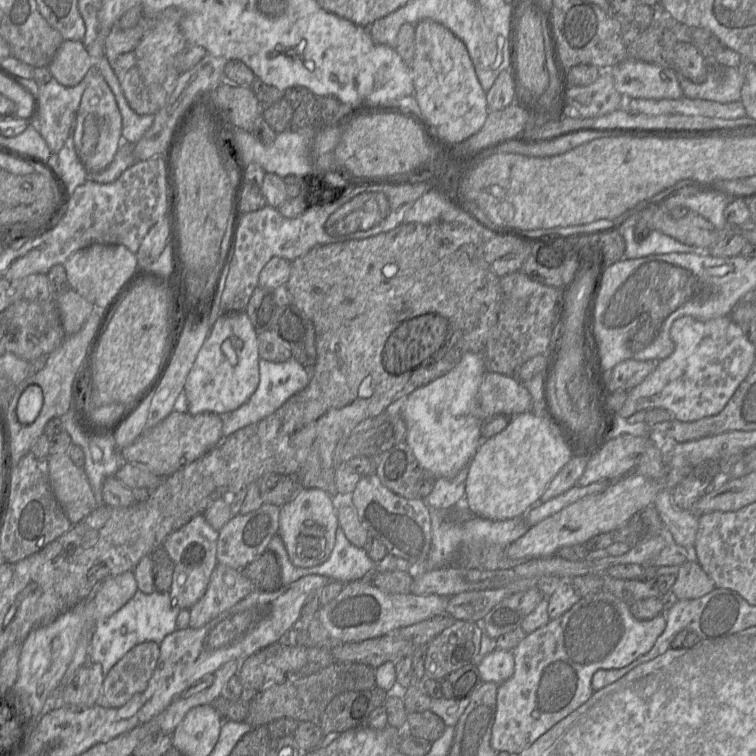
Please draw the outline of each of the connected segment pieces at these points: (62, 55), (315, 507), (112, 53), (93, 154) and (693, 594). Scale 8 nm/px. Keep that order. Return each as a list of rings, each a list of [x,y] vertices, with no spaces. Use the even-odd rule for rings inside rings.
[[[63,40],[48,65],[50,73],[61,85],[78,85],[92,66],[92,58],[82,41]]]
[[[301,487],[292,499],[280,507],[278,534],[294,566],[307,568],[325,562],[335,545],[338,528],[336,500],[333,495],[321,489]]]
[[[168,7],[156,17],[143,17],[133,28],[123,29],[121,27],[112,27],[106,38],[105,57],[118,78],[129,106],[138,115],[155,115],[165,105],[175,87],[175,82],[180,74],[174,67],[174,59],[188,44],[180,29],[182,17],[182,9]]]
[[[97,72],[82,94],[75,117],[74,147],[88,173],[98,173],[113,160],[121,137],[122,118],[114,94],[103,76]]]
[[[687,560],[676,574],[671,590],[679,600],[700,598],[711,592],[716,586],[697,561]]]

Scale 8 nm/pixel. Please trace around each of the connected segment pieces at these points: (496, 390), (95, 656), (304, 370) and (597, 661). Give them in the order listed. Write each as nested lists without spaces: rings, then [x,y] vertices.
[[[486,371],[477,394],[479,418],[487,420],[497,414],[515,416],[533,411],[532,396],[514,375]]]
[[[136,591],[114,614],[104,621],[98,621],[90,635],[90,650],[87,664],[97,663],[103,679],[111,667],[131,648],[144,642],[160,643],[165,636],[177,630],[177,616],[181,609],[172,606],[168,592],[153,591],[144,594]]]
[[[294,357],[284,362],[272,362],[260,358],[259,374],[258,387],[248,401],[237,410],[224,416],[222,426],[223,436],[228,436],[241,428],[257,423],[274,413],[291,396],[303,390],[308,385],[311,378],[311,369],[299,363]]]
[[[602,589],[593,594],[581,597],[577,603],[575,603],[569,610],[567,610],[560,617],[556,619],[551,619],[544,626],[527,634],[526,637],[512,650],[515,660],[515,670],[513,675],[508,680],[504,681],[498,686],[497,709],[491,731],[492,748],[497,752],[506,751],[511,754],[518,754],[524,749],[528,748],[540,736],[542,736],[545,732],[547,732],[551,727],[553,727],[560,720],[562,720],[571,712],[573,712],[582,704],[584,704],[593,695],[592,677],[596,671],[623,668],[632,663],[640,656],[646,654],[654,646],[656,640],[664,631],[665,626],[666,626],[665,611],[662,614],[650,620],[639,620],[633,616],[630,610],[630,604],[619,599],[612,593]]]

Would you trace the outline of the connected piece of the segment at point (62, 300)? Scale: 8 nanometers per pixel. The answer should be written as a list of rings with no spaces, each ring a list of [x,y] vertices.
[[[73,289],[62,294],[56,304],[66,336],[77,333],[95,309],[91,302]]]

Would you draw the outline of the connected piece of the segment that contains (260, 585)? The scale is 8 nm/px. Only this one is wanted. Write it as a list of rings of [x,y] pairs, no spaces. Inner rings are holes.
[[[268,549],[256,560],[246,565],[242,571],[255,589],[271,592],[283,586],[278,557]]]

